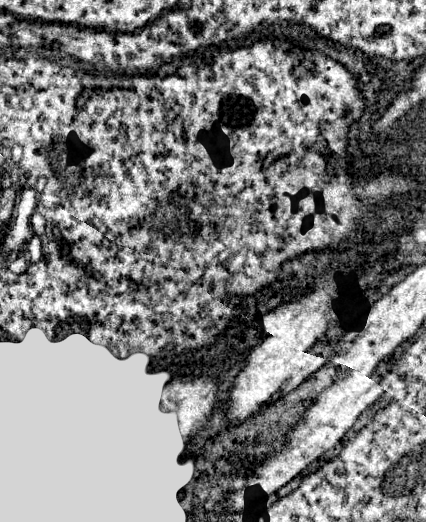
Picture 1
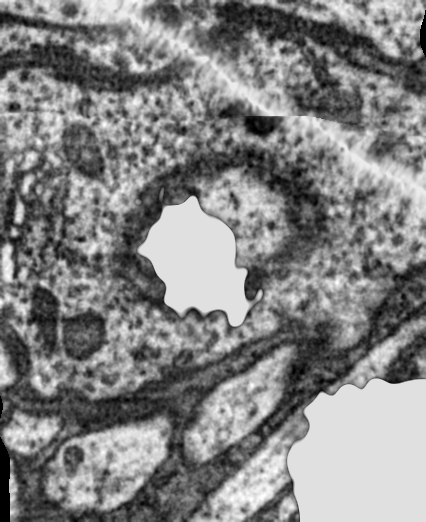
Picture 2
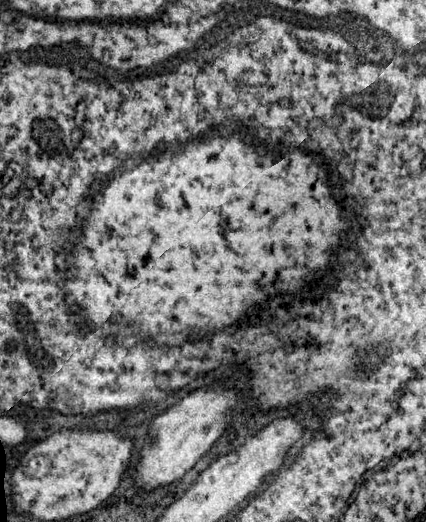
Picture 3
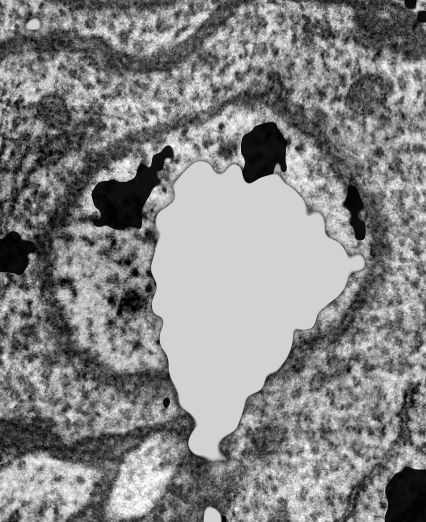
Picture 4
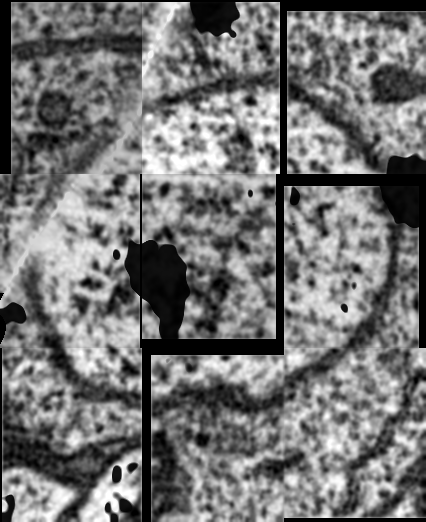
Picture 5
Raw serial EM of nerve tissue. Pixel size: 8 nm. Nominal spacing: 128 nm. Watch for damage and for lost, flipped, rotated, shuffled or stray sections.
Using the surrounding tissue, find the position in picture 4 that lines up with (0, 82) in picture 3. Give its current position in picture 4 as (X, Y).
(14, 72)

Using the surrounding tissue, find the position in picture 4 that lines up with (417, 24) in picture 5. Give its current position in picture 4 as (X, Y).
(401, 20)

